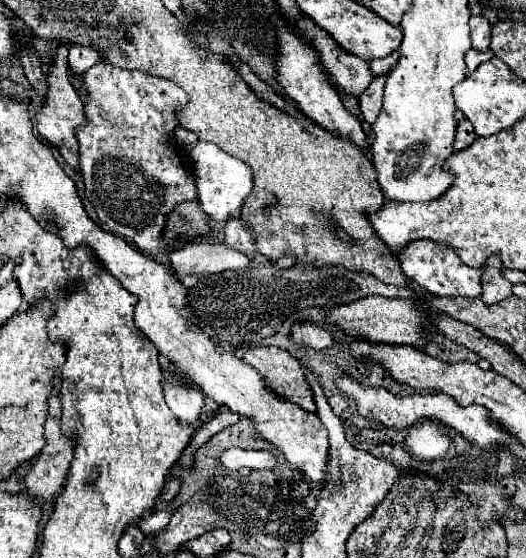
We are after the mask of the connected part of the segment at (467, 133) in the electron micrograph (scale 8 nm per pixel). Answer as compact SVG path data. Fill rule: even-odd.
M463 118L457 126L457 136L455 136L455 150L461 150L461 148L467 148L473 144L475 140L475 132L473 132L473 126L467 118Z

